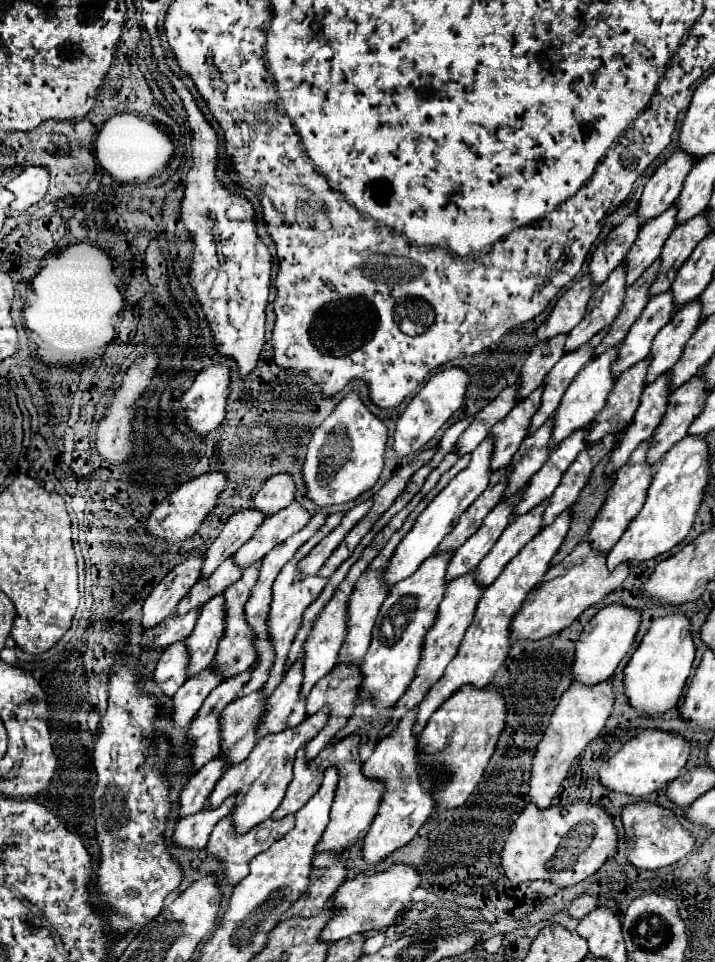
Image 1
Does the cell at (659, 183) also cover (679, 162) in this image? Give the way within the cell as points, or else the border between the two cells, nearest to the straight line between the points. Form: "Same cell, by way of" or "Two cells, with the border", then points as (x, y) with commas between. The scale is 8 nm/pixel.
Same cell, by way of (671, 176)

